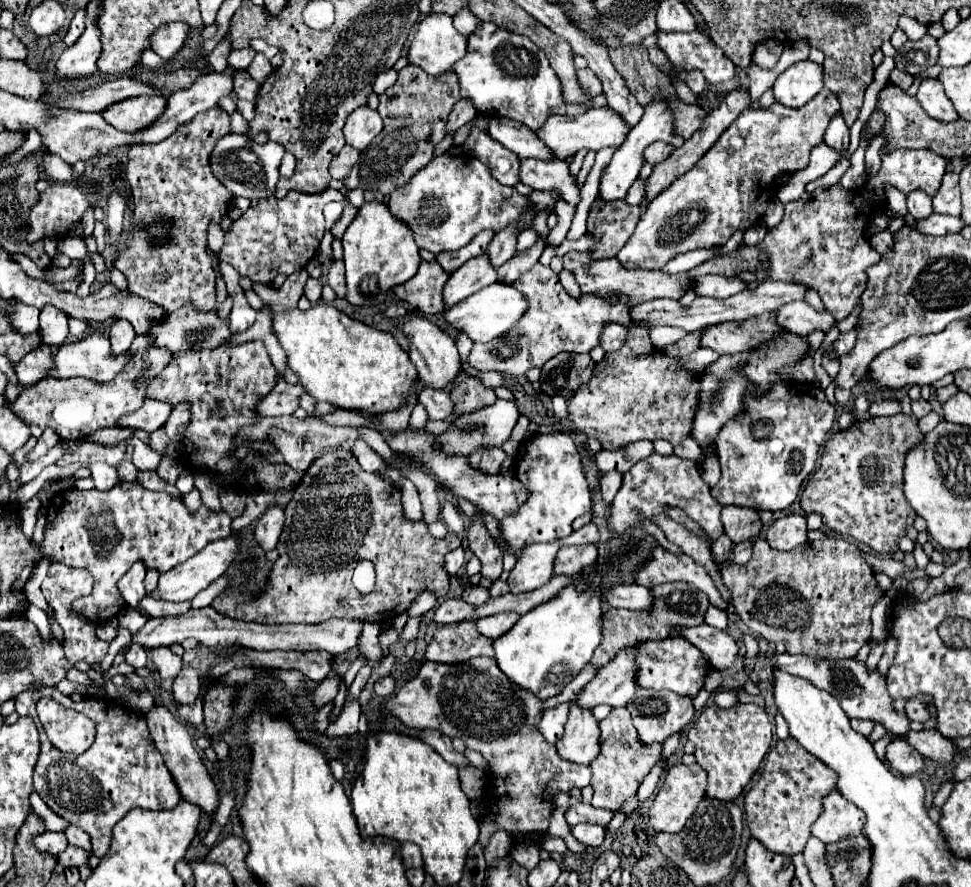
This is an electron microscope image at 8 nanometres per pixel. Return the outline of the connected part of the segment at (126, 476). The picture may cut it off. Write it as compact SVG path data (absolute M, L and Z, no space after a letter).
M120 460L120 464L116 464L116 472L120 480L136 480L138 468L130 460Z

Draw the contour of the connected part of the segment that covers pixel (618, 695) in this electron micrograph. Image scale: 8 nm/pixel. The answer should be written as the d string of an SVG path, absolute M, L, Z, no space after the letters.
M634 646L622 650L614 662L602 666L596 676L572 700L580 708L594 708L608 704L612 708L626 706L634 696Z

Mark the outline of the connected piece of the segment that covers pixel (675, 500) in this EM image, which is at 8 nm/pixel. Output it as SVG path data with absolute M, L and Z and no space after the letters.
M652 454L640 462L636 462L622 480L622 488L618 490L614 504L610 508L608 530L610 538L622 538L634 528L642 526L642 516L646 520L654 520L654 516L666 514L668 508L680 508L688 518L692 518L708 536L724 534L720 512L722 508L714 502L708 484L700 478L698 466L694 460L682 460L678 456L660 456Z

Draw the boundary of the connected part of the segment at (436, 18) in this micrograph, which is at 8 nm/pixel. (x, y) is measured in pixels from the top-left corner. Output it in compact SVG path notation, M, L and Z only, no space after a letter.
M428 14L410 44L408 62L420 66L426 74L438 76L466 54L466 46L468 38L452 26L452 16Z

